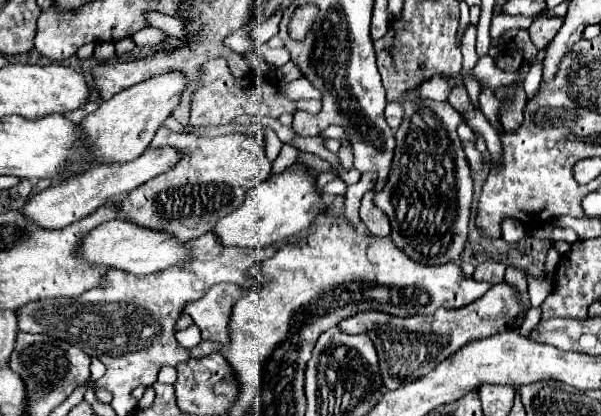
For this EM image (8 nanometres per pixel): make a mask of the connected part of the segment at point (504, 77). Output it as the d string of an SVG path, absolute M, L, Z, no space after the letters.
M490 55L478 59L476 67L472 69L472 77L478 81L478 85L488 85L492 89L498 89L502 85L510 85L510 83L514 83L518 79L516 71L498 69Z

